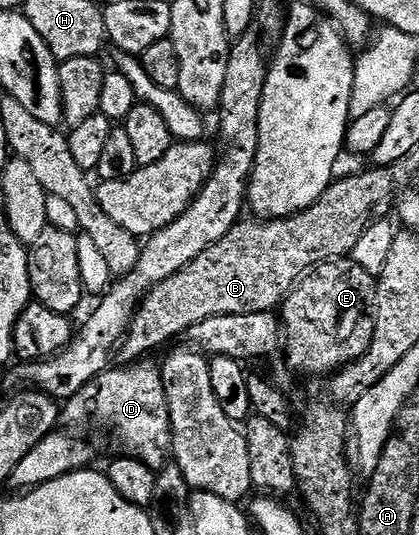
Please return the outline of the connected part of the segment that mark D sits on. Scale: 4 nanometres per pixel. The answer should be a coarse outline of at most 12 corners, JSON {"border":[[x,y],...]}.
{"border":[[107,368],[65,399],[157,472],[172,454],[161,369]]}

